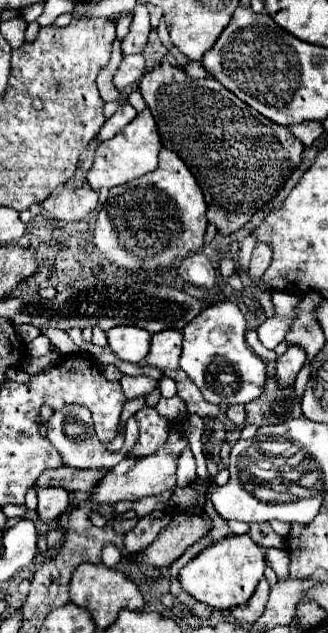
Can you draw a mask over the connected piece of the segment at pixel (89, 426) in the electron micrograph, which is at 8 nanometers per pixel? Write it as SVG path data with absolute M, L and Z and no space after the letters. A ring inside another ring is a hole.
M67 405L59 411L53 413L53 417L47 421L47 439L53 443L53 447L61 453L63 457L63 465L69 467L77 467L77 469L97 469L97 471L107 471L111 467L115 467L115 463L119 463L125 458L129 451L133 450L135 443L139 437L139 427L136 419L132 416L128 419L125 430L125 442L118 452L109 452L97 439L95 429L93 429L93 421L91 421L91 413L85 407L79 405Z

